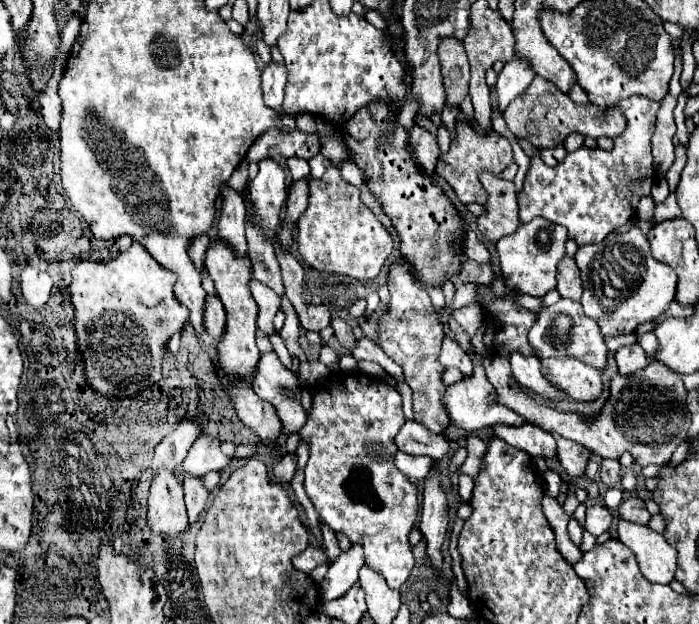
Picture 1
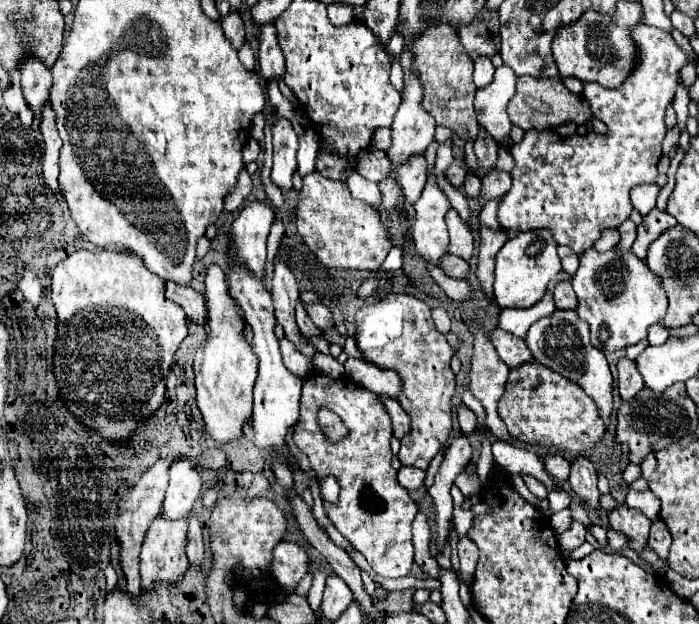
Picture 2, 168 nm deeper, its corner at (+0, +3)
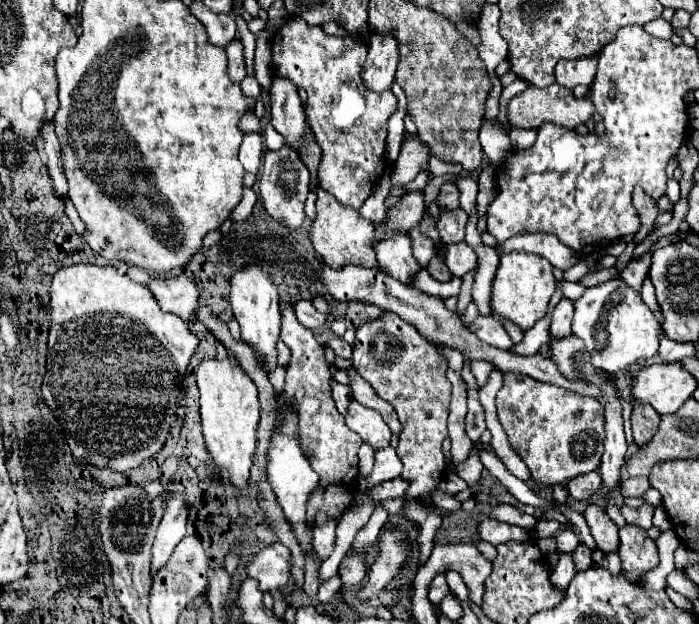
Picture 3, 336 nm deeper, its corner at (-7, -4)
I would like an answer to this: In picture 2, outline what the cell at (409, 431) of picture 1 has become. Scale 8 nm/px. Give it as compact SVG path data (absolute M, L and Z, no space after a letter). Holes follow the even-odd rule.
M377 395L383 401L383 407L387 407L391 423L393 423L393 437L401 439L405 433L409 433L409 419L407 413L397 405L397 401L389 395Z

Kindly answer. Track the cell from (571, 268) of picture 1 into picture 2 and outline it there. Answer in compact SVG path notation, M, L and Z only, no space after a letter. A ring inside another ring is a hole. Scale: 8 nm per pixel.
M569 281L559 283L553 289L553 295L555 295L555 307L557 309L575 309L575 291L571 289Z

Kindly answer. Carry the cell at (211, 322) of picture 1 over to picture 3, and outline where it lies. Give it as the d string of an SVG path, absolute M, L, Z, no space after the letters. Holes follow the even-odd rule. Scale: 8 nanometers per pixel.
M186 276L172 278L152 278L148 288L154 292L158 304L166 312L178 314L184 322L196 322L196 312L200 308L200 290Z

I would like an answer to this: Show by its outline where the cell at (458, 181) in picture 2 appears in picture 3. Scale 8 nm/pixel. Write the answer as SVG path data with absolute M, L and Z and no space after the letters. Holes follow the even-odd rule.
M446 182L446 184L442 186L442 190L440 190L436 202L438 202L438 206L458 208L458 206L460 206L460 200L458 200L458 198L460 198L460 190L458 190L458 186L456 186L454 182Z

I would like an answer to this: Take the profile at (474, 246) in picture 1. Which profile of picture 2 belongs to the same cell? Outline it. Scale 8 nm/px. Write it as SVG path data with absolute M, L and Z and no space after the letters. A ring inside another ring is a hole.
M455 209L447 211L445 223L447 223L447 229L449 229L449 237L451 237L451 243L449 243L449 249L447 249L449 255L455 255L455 257L469 261L473 257L473 251L475 251L475 241L471 237L467 225L459 219Z

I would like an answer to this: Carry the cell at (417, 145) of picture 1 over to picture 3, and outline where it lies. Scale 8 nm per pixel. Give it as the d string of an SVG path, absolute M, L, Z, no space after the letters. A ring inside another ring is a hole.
M410 192L402 198L402 202L398 204L398 208L394 208L394 212L390 214L390 222L386 228L376 228L376 242L382 240L382 236L386 236L386 232L390 232L390 228L398 228L398 232L410 232L418 220L424 216L424 192Z

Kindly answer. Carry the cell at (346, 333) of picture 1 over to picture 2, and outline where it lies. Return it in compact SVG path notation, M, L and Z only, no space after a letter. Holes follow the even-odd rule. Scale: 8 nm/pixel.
M303 303L307 317L321 329L321 331L329 331L329 327L333 325L329 319L329 309L323 303Z

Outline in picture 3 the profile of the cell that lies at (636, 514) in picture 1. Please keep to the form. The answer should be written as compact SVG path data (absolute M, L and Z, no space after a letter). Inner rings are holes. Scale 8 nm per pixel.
M634 524L620 528L618 554L622 558L622 570L626 572L628 580L642 580L642 576L658 564L656 542L646 534L644 528Z

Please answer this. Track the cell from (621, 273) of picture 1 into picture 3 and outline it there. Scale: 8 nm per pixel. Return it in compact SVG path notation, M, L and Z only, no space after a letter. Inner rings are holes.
M622 278L586 288L586 292L574 302L574 306L576 312L572 332L584 340L596 368L614 374L638 362L640 358L652 358L658 352L658 342L662 334L660 324L650 308L642 302L640 292L628 286Z

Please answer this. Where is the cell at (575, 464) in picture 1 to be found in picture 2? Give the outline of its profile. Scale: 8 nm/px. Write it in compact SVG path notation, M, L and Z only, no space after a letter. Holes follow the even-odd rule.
M577 457L573 461L569 483L571 483L573 493L577 493L589 509L595 509L595 511L601 509L601 505L599 505L601 493L597 489L597 469L589 459Z

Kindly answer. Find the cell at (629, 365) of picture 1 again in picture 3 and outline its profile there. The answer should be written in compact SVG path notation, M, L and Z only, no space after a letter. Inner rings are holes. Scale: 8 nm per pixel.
M640 402L634 404L632 432L634 432L634 442L638 446L646 444L650 436L654 436L654 430L658 430L658 424L660 424L660 414L650 404L640 404Z

